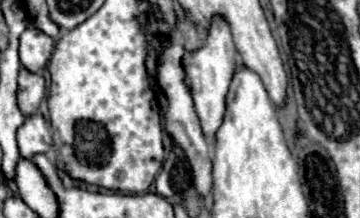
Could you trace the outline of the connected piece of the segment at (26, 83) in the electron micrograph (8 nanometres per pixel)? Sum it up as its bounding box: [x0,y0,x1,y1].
[18,67,46,115]

